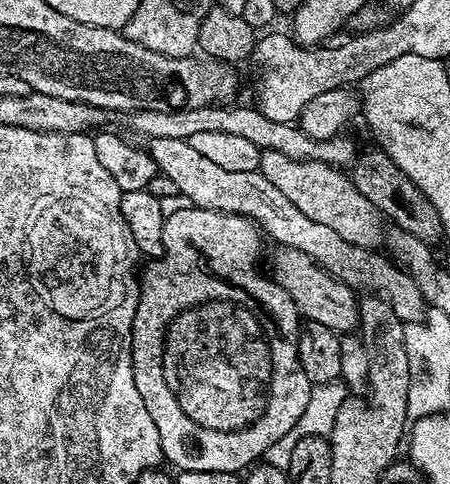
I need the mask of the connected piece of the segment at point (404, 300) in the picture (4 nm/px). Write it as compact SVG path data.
M284 194L279 195L279 199L283 199L287 207L291 207L291 243L295 243L293 249L301 249L301 253L305 253L318 267L324 267L330 275L340 279L352 291L363 295L380 296L390 305L393 313L397 313L397 317L404 325L418 323L424 318L425 302L422 291L414 284L414 279L409 273L403 271L390 258L382 259L378 255L378 250L351 244L326 225L319 225L305 217Z

